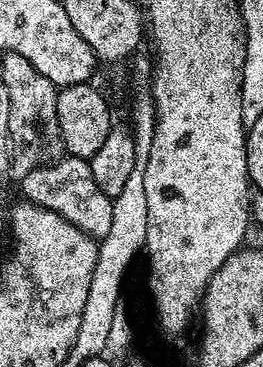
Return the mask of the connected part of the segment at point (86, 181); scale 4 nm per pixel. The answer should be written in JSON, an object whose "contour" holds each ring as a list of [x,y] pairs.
{"contour":[[[72,155],[61,157],[53,164],[28,173],[19,181],[18,186],[23,192],[21,195],[27,201],[58,212],[64,219],[70,220],[79,230],[85,231],[93,238],[99,240],[110,232],[112,199],[98,188],[87,159]]]}

